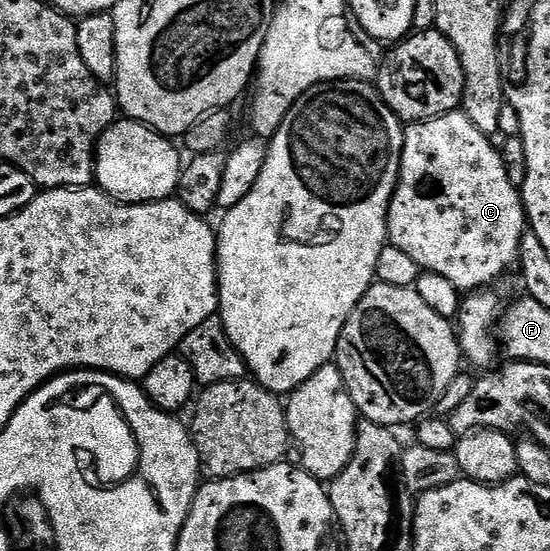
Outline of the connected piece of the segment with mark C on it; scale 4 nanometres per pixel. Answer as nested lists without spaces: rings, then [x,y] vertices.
[[[461,109],[409,123],[402,131],[398,183],[386,217],[389,245],[408,252],[423,271],[431,270],[452,280],[459,292],[493,287],[501,274],[513,271],[522,237],[528,233],[519,187],[508,180],[501,149],[490,142],[493,142],[491,135],[480,132]]]

